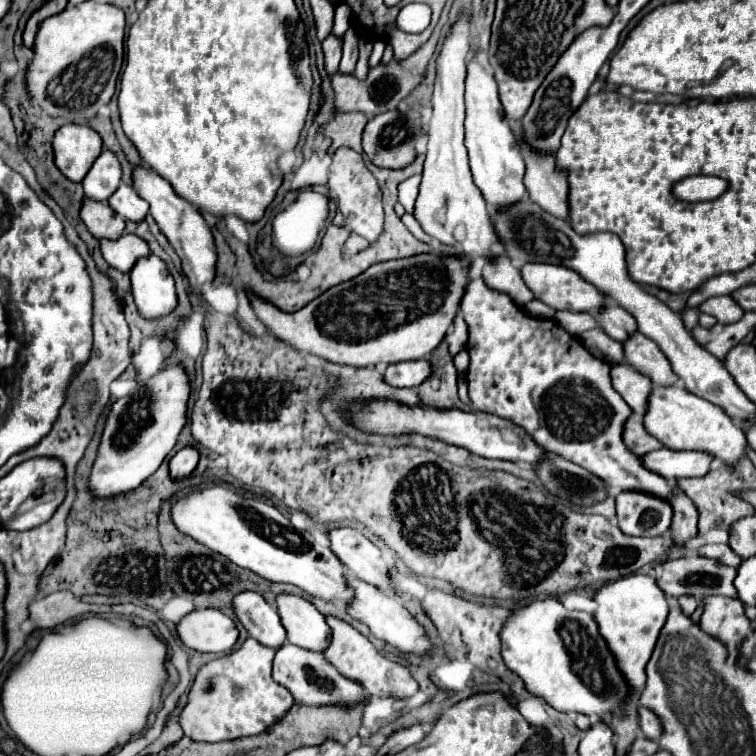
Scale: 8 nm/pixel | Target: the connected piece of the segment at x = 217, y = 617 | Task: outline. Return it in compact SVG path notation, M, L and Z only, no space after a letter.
M215 608L195 610L187 614L179 622L177 632L181 642L197 652L229 654L239 640L237 624Z

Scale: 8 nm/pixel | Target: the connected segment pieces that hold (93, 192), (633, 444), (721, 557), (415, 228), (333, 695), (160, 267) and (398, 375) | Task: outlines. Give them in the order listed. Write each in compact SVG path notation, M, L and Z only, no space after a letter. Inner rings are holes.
M103 150L103 154L95 160L93 168L83 178L81 184L85 190L85 198L107 202L109 196L121 184L121 166L119 166L115 154L109 150Z
M627 418L625 426L623 426L623 442L629 450L633 450L633 454L647 454L651 450L661 448L659 440L653 438L643 422L639 418Z
M703 544L701 548L697 548L697 554L699 556L705 556L705 558L715 558L727 566L739 566L741 564L741 558L729 548L729 544Z
M405 214L401 220L403 220L403 224L405 224L405 226L407 226L407 228L409 228L409 230L411 230L411 232L413 232L413 234L415 234L415 236L421 240L421 242L431 244L431 238L429 238L429 236L423 232L421 224L415 220L415 216L413 216L413 214Z
M285 644L277 650L273 660L273 680L285 686L297 704L305 706L357 706L361 700L369 700L363 686L343 678L335 666L325 662L323 654L301 650L293 644Z
M157 256L141 258L129 272L133 300L145 320L161 320L177 308L173 276Z
M407 360L389 364L385 370L385 382L397 388L419 386L431 374L429 360Z

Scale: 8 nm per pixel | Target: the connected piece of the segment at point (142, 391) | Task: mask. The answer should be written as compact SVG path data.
M167 366L145 384L137 386L133 396L111 404L99 446L99 456L89 478L95 496L113 496L137 488L147 480L171 452L181 428L187 422L189 378L181 366Z

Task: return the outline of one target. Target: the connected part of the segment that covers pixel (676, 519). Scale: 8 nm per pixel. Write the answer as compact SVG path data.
M675 486L675 498L669 502L673 506L671 536L675 546L685 546L697 536L697 510L693 502Z

